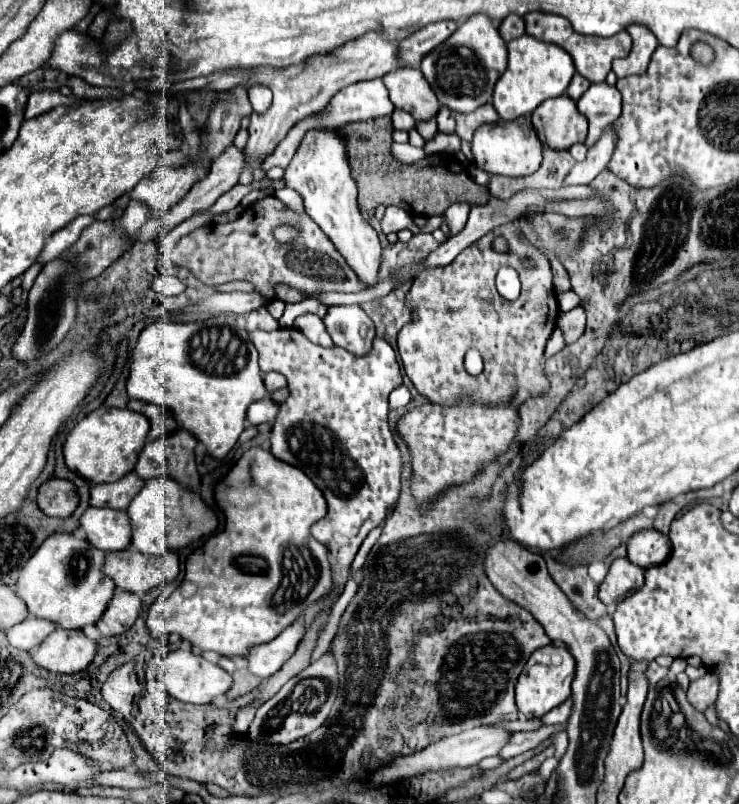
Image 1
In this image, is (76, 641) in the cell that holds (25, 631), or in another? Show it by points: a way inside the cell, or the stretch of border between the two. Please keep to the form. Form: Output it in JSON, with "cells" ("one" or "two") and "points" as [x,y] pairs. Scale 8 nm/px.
{"cells":"two","points":[[30,653],[32,650],[35,650],[38,646],[40,646],[40,644],[57,627]]}

